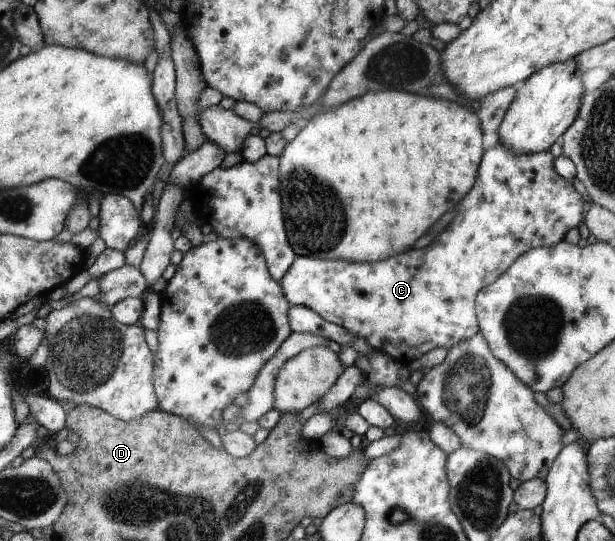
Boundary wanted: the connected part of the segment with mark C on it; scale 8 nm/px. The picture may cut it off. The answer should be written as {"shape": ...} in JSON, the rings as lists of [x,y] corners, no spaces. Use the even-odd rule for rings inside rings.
{"shape":[[[499,140],[495,147],[490,148],[487,154],[484,154],[483,165],[479,169],[479,178],[476,178],[476,185],[472,186],[472,191],[460,202],[460,206],[456,206],[455,216],[452,221],[446,226],[443,232],[436,234],[432,242],[426,248],[420,250],[408,250],[408,252],[400,255],[386,258],[381,262],[353,262],[339,259],[320,259],[314,256],[297,256],[294,265],[288,270],[287,275],[282,279],[284,295],[287,296],[288,302],[291,305],[306,306],[312,308],[314,312],[318,312],[328,323],[335,326],[346,328],[352,334],[360,336],[368,342],[369,346],[375,351],[381,351],[387,357],[394,359],[398,365],[409,365],[413,361],[421,358],[424,354],[437,348],[450,349],[460,342],[470,340],[479,333],[478,312],[475,308],[475,302],[478,300],[478,295],[486,289],[492,282],[495,282],[503,276],[510,267],[525,253],[536,247],[554,246],[564,240],[564,232],[568,232],[574,226],[580,226],[582,220],[582,196],[578,194],[578,190],[572,186],[572,180],[562,180],[562,176],[554,170],[554,156],[550,150],[543,152],[526,152],[526,154],[516,154],[510,146],[504,146],[502,140]]]}

